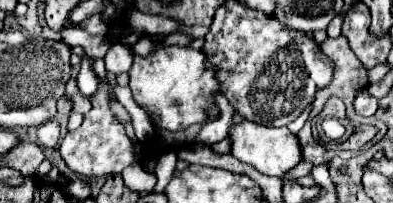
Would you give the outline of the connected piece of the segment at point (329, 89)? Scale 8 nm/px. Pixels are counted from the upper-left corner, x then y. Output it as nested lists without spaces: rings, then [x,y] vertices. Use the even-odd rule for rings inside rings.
[[[344,36],[334,38],[334,40],[326,38],[320,44],[320,50],[334,62],[334,78],[326,88],[322,88],[316,94],[310,106],[310,120],[322,110],[328,96],[338,96],[346,106],[350,106],[354,98],[358,96],[358,92],[368,84],[366,68],[362,68],[360,60],[354,56]]]

